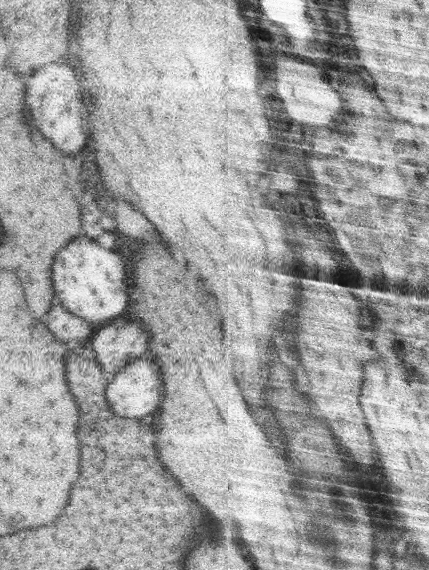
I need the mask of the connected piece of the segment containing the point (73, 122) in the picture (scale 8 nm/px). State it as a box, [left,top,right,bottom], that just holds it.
[25,64,89,154]

